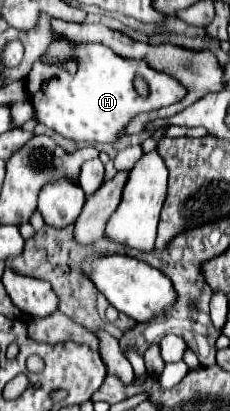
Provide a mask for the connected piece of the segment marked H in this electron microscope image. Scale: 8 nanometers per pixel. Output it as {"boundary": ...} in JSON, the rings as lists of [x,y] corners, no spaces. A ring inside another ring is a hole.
{"boundary":[[[59,40],[49,44],[49,54],[61,56],[61,60],[77,56],[79,70],[75,76],[69,76],[69,72],[59,64],[43,64],[41,60],[33,64],[31,72],[27,74],[27,92],[35,112],[33,118],[59,132],[61,136],[77,142],[115,142],[119,132],[137,112],[171,106],[179,102],[187,92],[175,78],[151,70],[147,62],[121,58],[111,48],[101,44],[71,46]],[[135,78],[143,78],[147,82],[149,94],[145,98],[135,90]]]}

